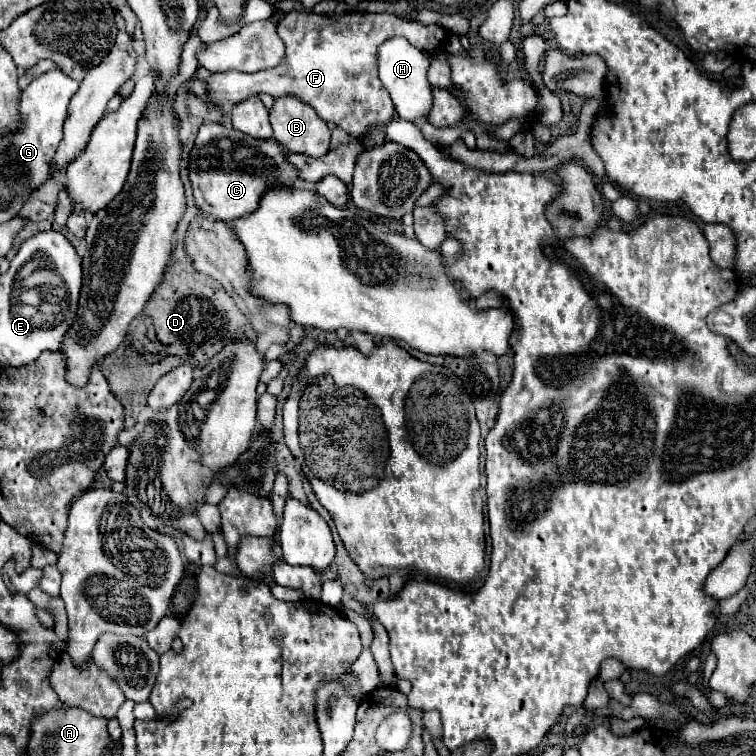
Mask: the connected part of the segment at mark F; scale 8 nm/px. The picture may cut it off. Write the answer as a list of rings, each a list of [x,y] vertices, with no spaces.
[[[290,11],[280,19],[278,31],[282,41],[286,43],[286,57],[282,59],[282,63],[278,67],[256,73],[212,73],[204,81],[208,103],[220,107],[224,103],[242,103],[260,93],[268,93],[274,99],[292,95],[310,105],[320,119],[342,127],[352,137],[364,137],[370,129],[392,121],[392,99],[378,79],[378,45],[394,35],[402,35],[416,49],[430,53],[442,47],[442,41],[446,41],[448,37],[446,29],[440,25],[424,25],[420,21],[388,13],[378,15],[360,11],[346,13],[338,21],[332,21],[326,15]]]

